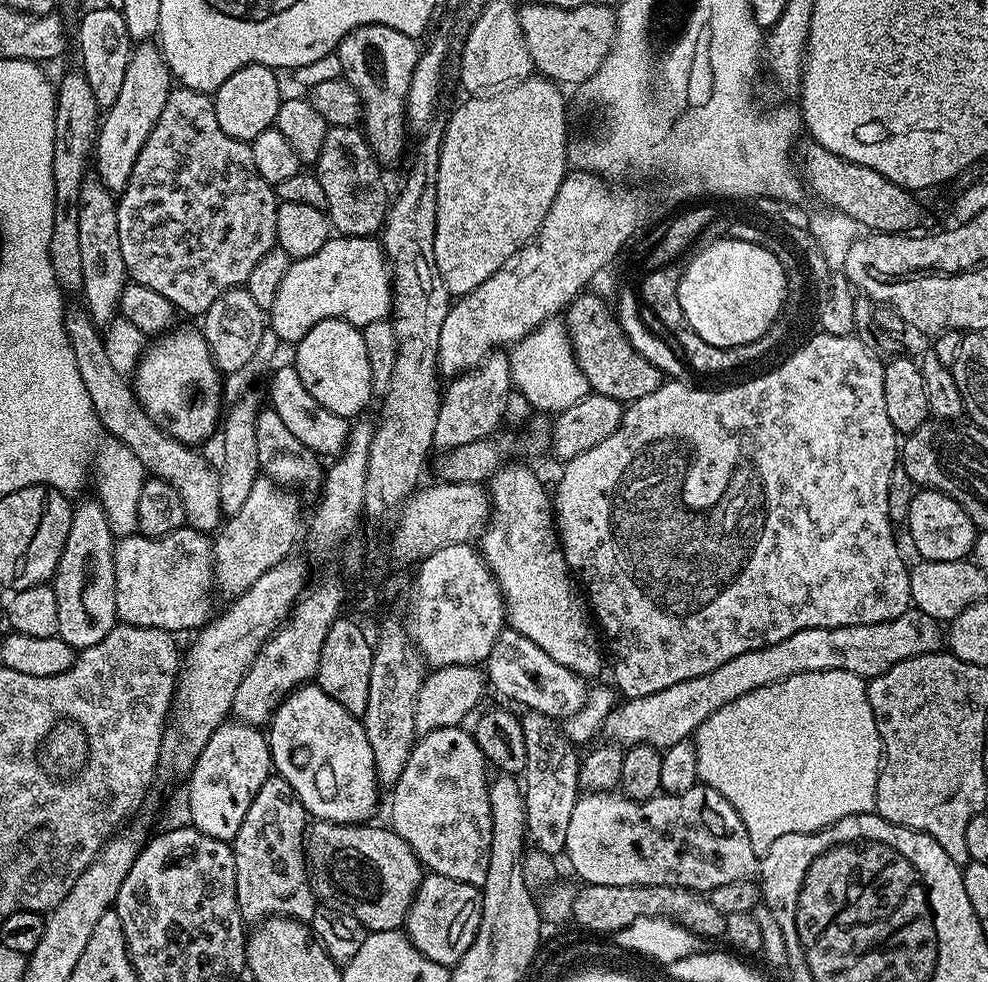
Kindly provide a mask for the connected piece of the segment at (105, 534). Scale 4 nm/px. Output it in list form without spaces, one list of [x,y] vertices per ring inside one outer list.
[[[95,498],[77,503],[72,509],[70,534],[51,581],[58,598],[58,630],[56,635],[77,650],[89,648],[116,627],[116,587],[114,586],[114,550],[117,537],[112,535],[108,515]]]

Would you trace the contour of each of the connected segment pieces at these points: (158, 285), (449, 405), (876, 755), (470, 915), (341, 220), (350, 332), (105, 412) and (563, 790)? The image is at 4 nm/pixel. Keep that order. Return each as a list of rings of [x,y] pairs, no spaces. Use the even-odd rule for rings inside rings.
[[[183,86],[173,87],[170,95],[166,98],[166,106],[162,106],[162,114],[154,130],[150,130],[150,138],[146,138],[146,146],[138,154],[138,162],[134,162],[134,170],[130,174],[130,182],[119,193],[116,201],[116,213],[118,214],[118,243],[122,245],[122,262],[126,266],[131,283],[150,286],[157,294],[162,294],[181,313],[189,312],[196,318],[203,317],[206,310],[210,310],[210,302],[218,298],[226,290],[247,285],[250,278],[250,270],[270,249],[276,247],[276,213],[277,198],[273,185],[258,174],[258,166],[254,166],[254,154],[251,143],[243,140],[230,138],[222,126],[218,126],[218,114],[212,105],[213,97],[206,92],[195,92],[192,88]]]
[[[503,351],[491,352],[481,364],[460,373],[443,389],[438,410],[438,426],[434,426],[434,445],[440,450],[466,446],[470,442],[487,440],[505,419],[508,394],[513,391],[512,371]]]
[[[846,670],[803,672],[794,674],[785,680],[779,680],[777,684],[767,684],[758,690],[750,690],[746,694],[742,694],[742,698],[734,698],[734,702],[722,706],[714,714],[710,714],[710,718],[706,718],[706,722],[702,722],[702,726],[696,728],[694,743],[698,758],[699,783],[705,788],[718,790],[718,794],[722,794],[722,798],[726,798],[726,802],[730,802],[730,806],[734,806],[734,810],[738,810],[738,814],[742,818],[742,826],[746,830],[746,834],[750,834],[750,846],[757,854],[768,852],[770,846],[774,846],[774,842],[778,842],[778,838],[782,838],[782,834],[817,832],[823,828],[829,828],[831,824],[847,816],[876,810],[882,745],[878,726],[874,722],[874,710],[870,710],[868,685],[865,677],[858,674],[850,674]]]
[[[435,874],[421,879],[406,921],[406,935],[426,958],[445,966],[454,966],[476,939],[482,918],[484,898],[481,889],[474,884],[455,881]]]
[[[329,127],[322,154],[316,159],[314,174],[326,193],[326,211],[331,227],[341,236],[375,237],[384,227],[390,207],[390,192],[384,185],[382,165],[359,127]]]
[[[345,320],[318,322],[318,326],[314,326],[304,337],[296,341],[294,351],[296,351],[294,366],[298,370],[298,378],[302,378],[302,386],[306,386],[306,390],[310,390],[310,398],[314,398],[314,402],[322,402],[326,410],[345,418],[356,418],[363,413],[360,411],[374,399],[370,378],[370,357],[366,355],[364,334],[350,322]]]
[[[69,307],[64,313],[66,334],[70,338],[70,346],[74,350],[74,362],[78,366],[78,374],[82,374],[82,382],[86,385],[86,394],[90,394],[90,402],[94,406],[94,414],[101,426],[110,436],[117,436],[123,444],[130,446],[142,462],[145,473],[149,477],[166,482],[178,490],[182,498],[182,506],[186,510],[186,524],[202,533],[212,534],[221,527],[224,511],[218,496],[217,465],[212,464],[195,447],[178,442],[170,434],[158,428],[136,401],[131,383],[110,363],[106,355],[106,346],[101,329],[88,314],[87,307]]]
[[[525,711],[520,716],[522,734],[526,734],[526,766],[522,773],[524,809],[528,823],[527,839],[531,847],[553,858],[566,846],[566,833],[574,806],[581,795],[580,761],[572,740],[559,728],[557,721],[541,712]]]

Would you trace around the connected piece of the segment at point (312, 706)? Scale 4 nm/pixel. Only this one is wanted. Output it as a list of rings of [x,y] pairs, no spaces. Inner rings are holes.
[[[309,682],[290,693],[276,708],[266,728],[268,748],[272,752],[272,767],[294,790],[294,794],[316,820],[329,820],[335,824],[362,824],[373,819],[376,803],[380,800],[382,785],[376,779],[374,750],[370,750],[370,738],[366,738],[363,723],[351,716],[330,694],[326,694],[315,682]]]

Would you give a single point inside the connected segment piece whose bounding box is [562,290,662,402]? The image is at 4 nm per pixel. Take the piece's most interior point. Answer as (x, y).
(613, 369)

